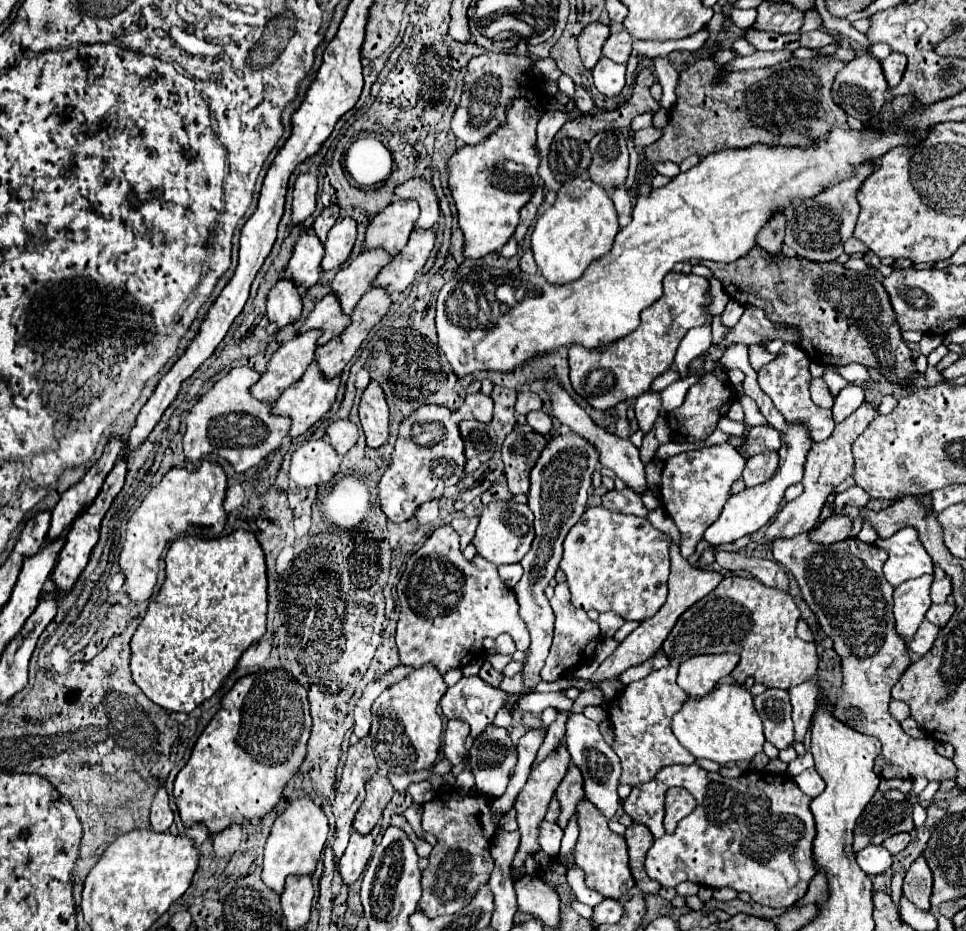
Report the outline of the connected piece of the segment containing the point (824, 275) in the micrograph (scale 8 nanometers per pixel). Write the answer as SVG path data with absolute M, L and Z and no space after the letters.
M759 245L733 263L693 261L707 265L723 283L725 293L741 305L761 307L769 321L795 325L801 329L801 349L813 363L843 365L861 363L879 369L887 381L899 383L911 377L915 363L911 349L901 337L895 311L885 287L877 277L845 269L841 263L813 263L807 259L787 259L779 253L781 263L771 265L769 253Z

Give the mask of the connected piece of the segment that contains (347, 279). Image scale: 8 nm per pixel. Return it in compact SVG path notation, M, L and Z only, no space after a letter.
M383 247L377 249L365 249L355 261L347 263L343 269L337 271L335 279L331 281L333 293L339 297L343 311L349 315L363 293L371 289L373 277L391 261L393 257Z

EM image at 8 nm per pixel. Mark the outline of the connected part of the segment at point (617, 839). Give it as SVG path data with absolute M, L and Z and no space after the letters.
M587 799L577 803L577 813L579 813L579 839L575 845L575 863L585 871L585 881L589 889L595 889L607 899L621 901L631 893L635 887L635 879L629 871L629 853L627 853L627 843L625 837L613 833L607 825L605 815L593 807Z

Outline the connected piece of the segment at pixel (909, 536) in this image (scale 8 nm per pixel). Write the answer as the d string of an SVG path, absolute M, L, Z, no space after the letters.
M905 527L891 535L889 539L877 539L875 545L887 551L887 561L883 565L885 579L897 587L913 577L933 573L931 557L927 555L923 543L913 527Z

